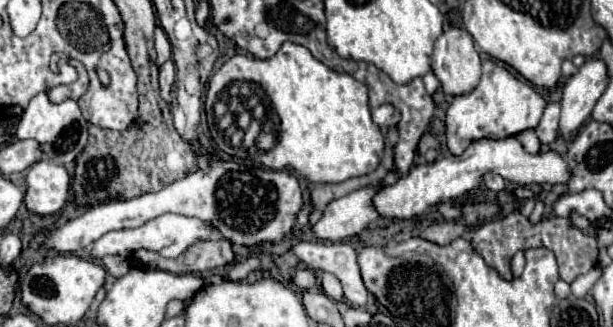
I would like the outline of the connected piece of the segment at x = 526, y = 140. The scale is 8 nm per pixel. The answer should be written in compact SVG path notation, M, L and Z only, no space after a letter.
M524 130L524 132L516 134L514 138L524 146L524 150L526 150L526 152L530 152L530 154L538 154L540 144L538 144L538 138L536 138L534 130Z

